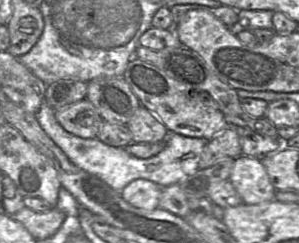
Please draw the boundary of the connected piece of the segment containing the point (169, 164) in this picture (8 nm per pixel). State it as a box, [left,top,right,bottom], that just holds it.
[35,100,208,193]

